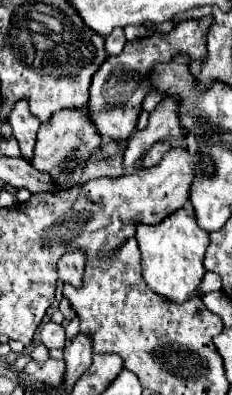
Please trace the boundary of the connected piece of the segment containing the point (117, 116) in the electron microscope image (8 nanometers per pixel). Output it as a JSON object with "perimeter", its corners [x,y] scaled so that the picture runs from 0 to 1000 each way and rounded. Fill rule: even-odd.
{"perimeter":[[[909,41],[866,51],[789,51],[754,61],[754,71],[720,86],[659,86],[608,101],[547,106],[530,132],[504,142],[470,142],[427,177],[401,187],[392,223],[384,223],[384,263],[375,289],[409,314],[418,334],[444,349],[522,359],[565,344],[591,319],[591,299],[608,284],[608,258],[642,238],[651,218],[634,208],[634,187],[668,157],[728,157],[772,132],[806,137],[823,152],[875,152],[892,137],[884,91],[909,66]]]}

